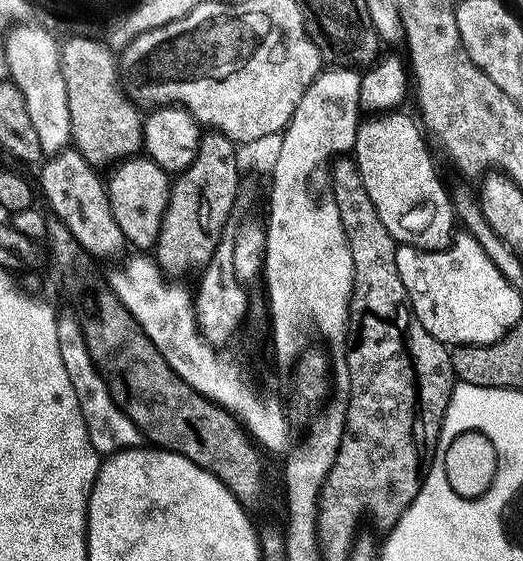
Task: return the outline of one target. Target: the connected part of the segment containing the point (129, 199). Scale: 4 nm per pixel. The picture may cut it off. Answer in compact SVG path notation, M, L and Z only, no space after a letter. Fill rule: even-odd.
M149 156L127 158L125 162L113 167L114 175L106 182L106 194L110 197L112 216L120 224L127 243L135 246L135 251L150 252L157 247L160 228L170 203L171 175Z

